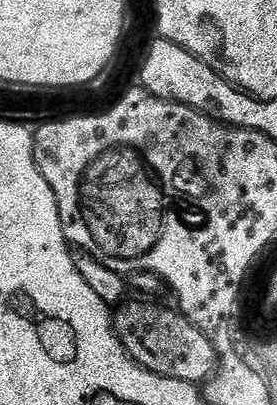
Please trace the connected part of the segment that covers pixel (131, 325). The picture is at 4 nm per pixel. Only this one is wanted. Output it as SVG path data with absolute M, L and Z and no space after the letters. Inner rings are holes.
M155 300L124 301L114 311L115 331L129 356L149 372L173 380L206 383L219 369L219 357L205 332L178 309L158 306Z

